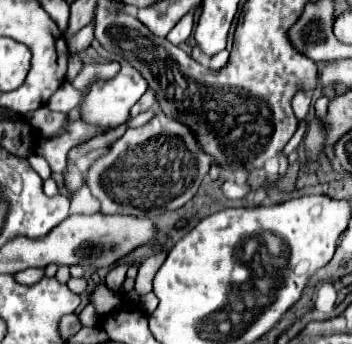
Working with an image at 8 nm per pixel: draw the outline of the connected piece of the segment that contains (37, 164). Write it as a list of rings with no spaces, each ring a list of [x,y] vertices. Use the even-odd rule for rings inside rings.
[[[32,153],[32,155],[28,155],[28,157],[26,157],[26,161],[30,163],[30,167],[32,167],[32,169],[42,177],[42,179],[48,179],[48,177],[50,177],[50,173],[52,173],[52,171],[50,171],[48,163],[44,163],[44,161],[42,161],[42,157],[38,157],[38,155],[34,155],[34,153]]]

